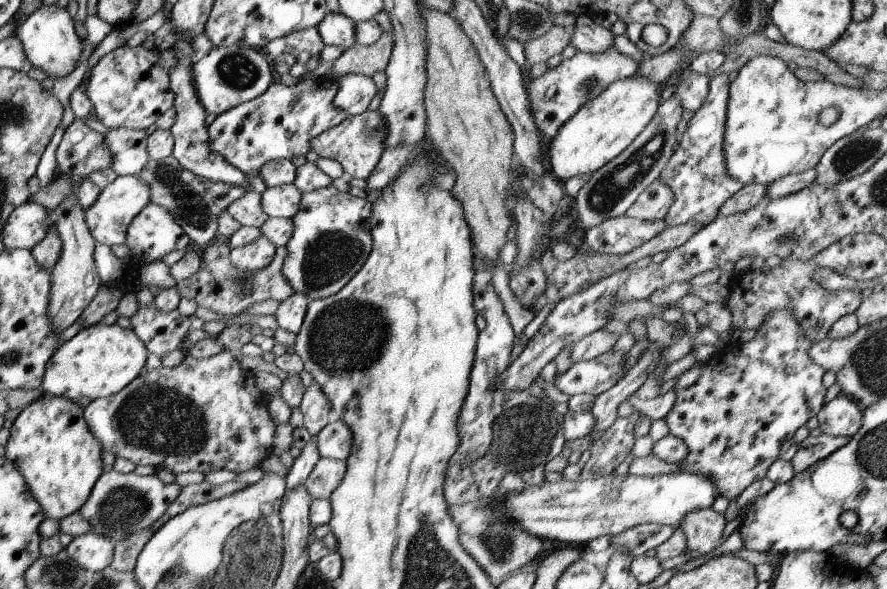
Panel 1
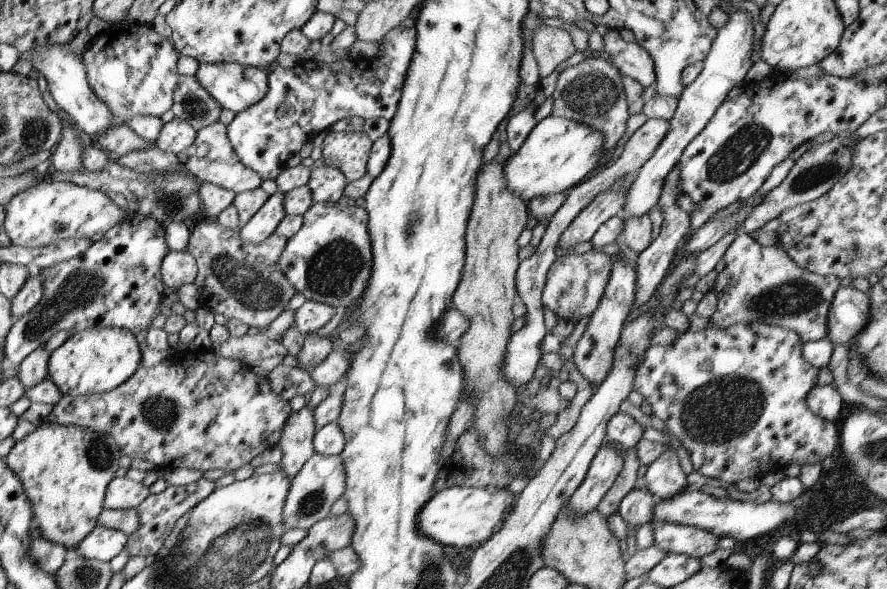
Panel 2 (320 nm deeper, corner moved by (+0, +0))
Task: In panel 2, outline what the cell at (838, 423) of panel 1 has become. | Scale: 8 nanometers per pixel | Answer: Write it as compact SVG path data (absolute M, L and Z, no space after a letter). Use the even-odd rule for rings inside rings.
M815 384L805 398L805 404L807 404L807 408L812 414L827 422L833 422L841 416L841 413L848 411L837 390L832 385L819 386Z

